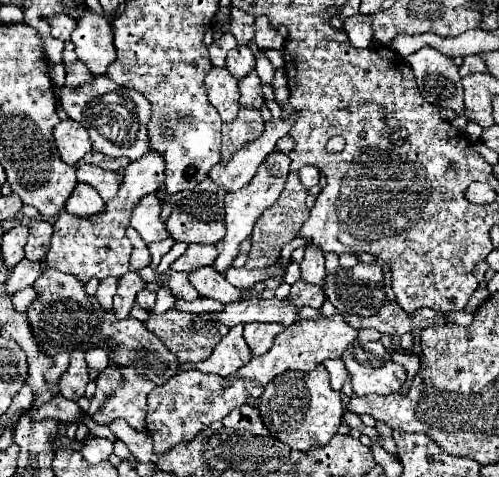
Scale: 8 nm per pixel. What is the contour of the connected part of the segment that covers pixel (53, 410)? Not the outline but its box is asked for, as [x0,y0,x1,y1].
[21,395,85,423]

